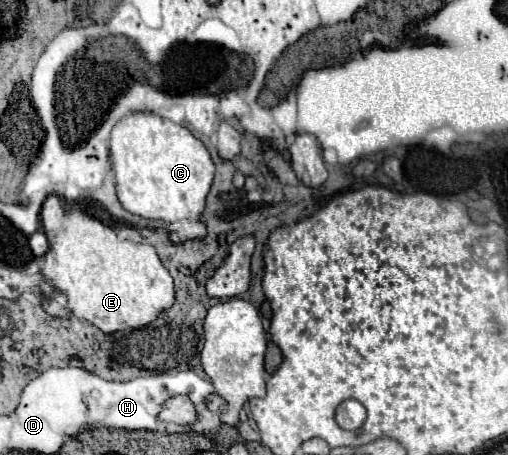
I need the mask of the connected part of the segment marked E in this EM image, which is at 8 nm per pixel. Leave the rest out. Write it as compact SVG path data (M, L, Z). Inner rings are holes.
M49 195L41 209L41 227L49 241L49 251L41 257L41 277L57 287L57 291L66 299L66 309L77 319L89 321L99 327L103 333L115 333L125 329L139 329L157 319L157 315L169 309L175 301L173 279L169 271L159 261L155 249L147 243L133 243L119 239L117 233L103 225L99 219L87 215L77 205L65 203L57 195Z

